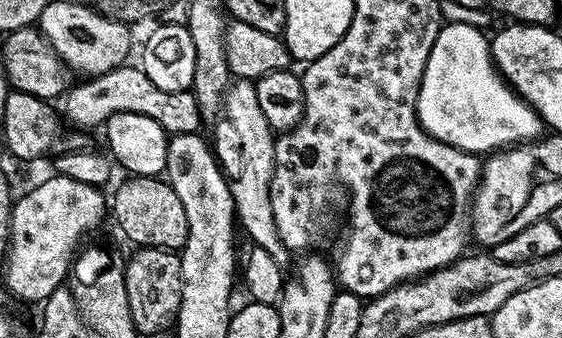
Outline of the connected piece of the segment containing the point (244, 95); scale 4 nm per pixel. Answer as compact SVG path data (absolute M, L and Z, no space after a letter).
M235 79L223 94L221 108L222 118L227 118L235 139L239 142L239 176L230 184L235 218L238 226L252 240L254 246L265 249L277 265L286 268L289 252L281 241L281 233L277 233L277 221L273 221L273 201L269 201L269 189L275 172L275 140L276 132L272 131L269 121L265 121L265 113L257 102L257 89L249 79Z

